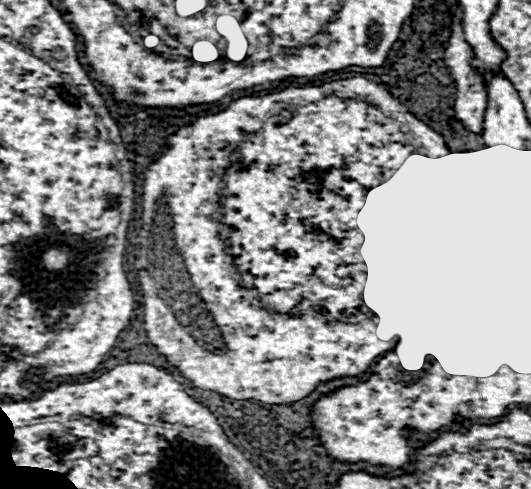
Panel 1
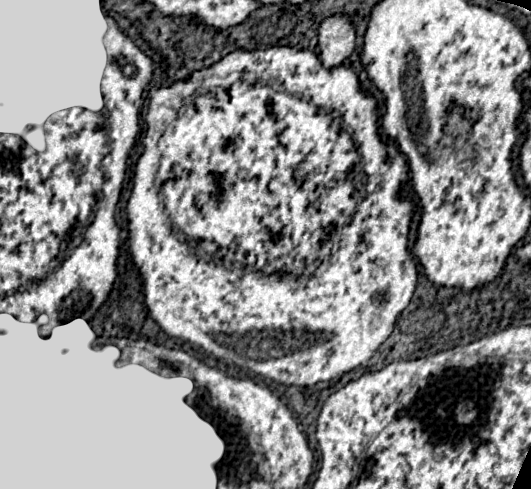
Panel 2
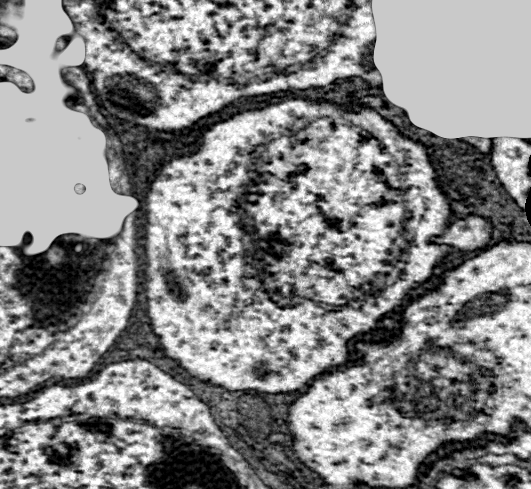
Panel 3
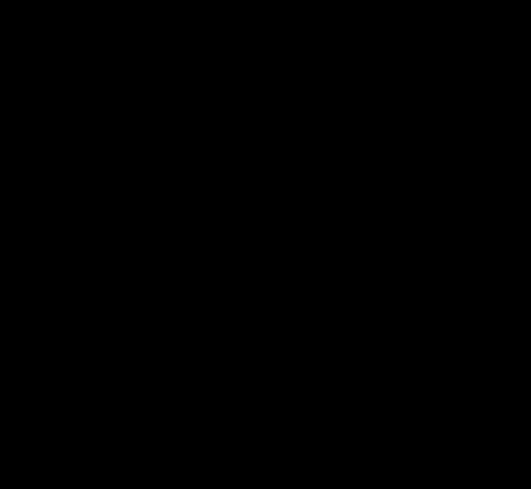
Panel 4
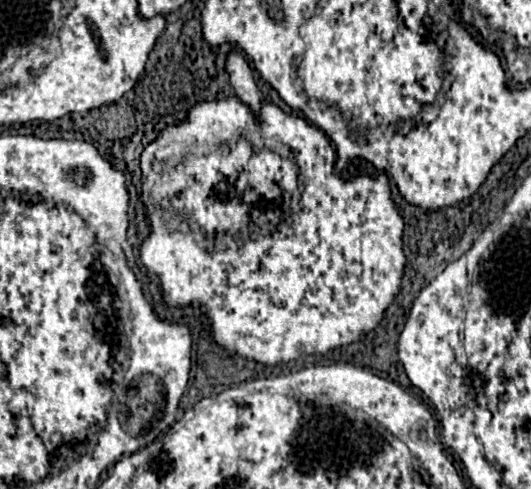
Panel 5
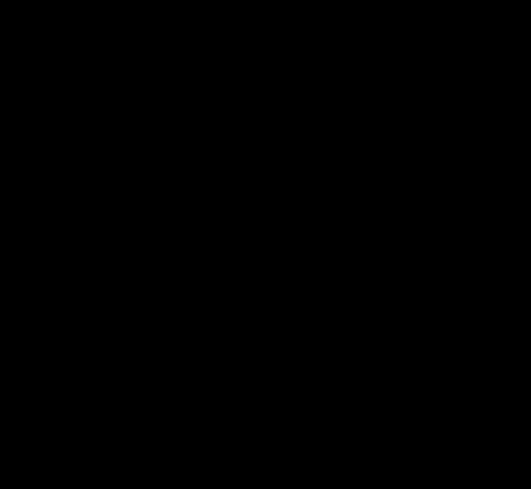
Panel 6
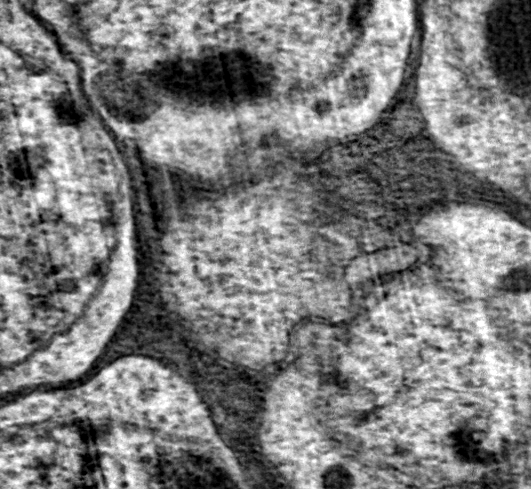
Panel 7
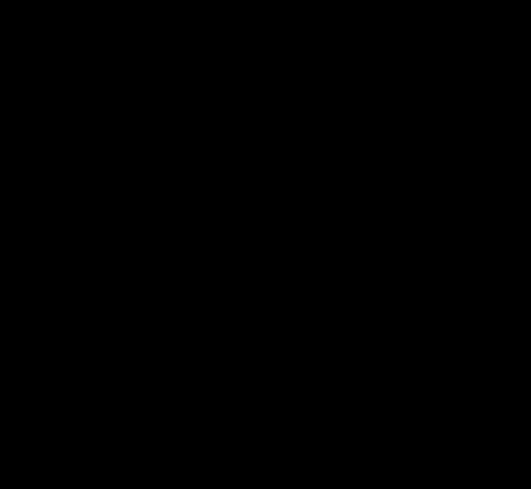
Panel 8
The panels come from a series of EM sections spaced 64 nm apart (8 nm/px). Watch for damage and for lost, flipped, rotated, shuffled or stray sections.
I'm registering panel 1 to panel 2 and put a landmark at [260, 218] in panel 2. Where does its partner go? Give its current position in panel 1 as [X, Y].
[288, 229]

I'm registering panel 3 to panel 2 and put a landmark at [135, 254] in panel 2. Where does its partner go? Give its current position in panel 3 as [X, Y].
[205, 128]

